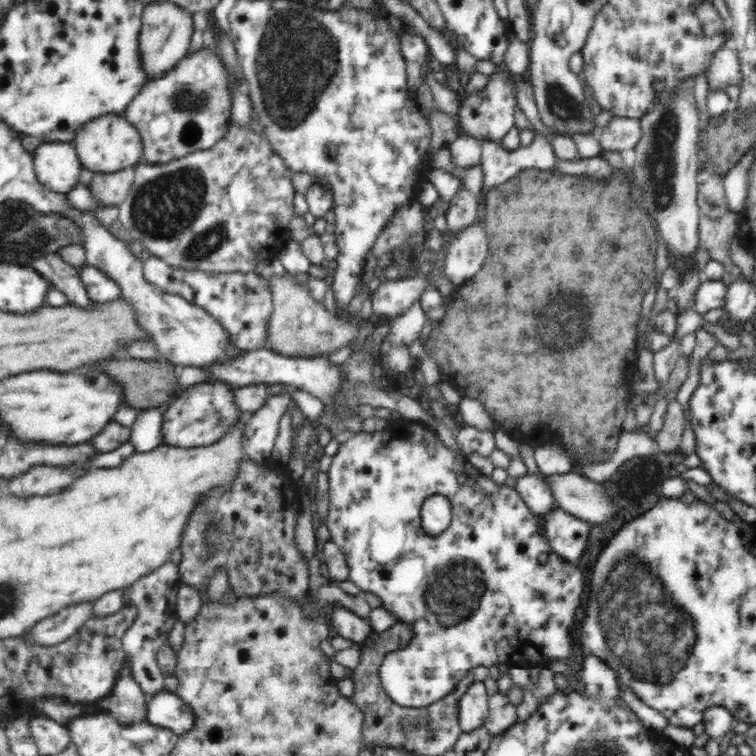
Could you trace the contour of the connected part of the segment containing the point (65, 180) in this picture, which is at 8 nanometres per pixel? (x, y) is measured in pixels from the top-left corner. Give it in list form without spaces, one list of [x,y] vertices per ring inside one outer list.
[[[43,141],[32,155],[37,179],[50,191],[66,194],[78,184],[82,163],[72,142]]]

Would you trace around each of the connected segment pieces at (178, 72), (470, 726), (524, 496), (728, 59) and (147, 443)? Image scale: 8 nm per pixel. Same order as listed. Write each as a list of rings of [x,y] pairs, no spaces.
[[[202,47],[182,57],[174,68],[157,79],[148,80],[140,92],[130,100],[123,114],[124,118],[136,127],[139,138],[142,139],[142,162],[161,165],[184,158],[191,152],[212,148],[232,124],[230,91],[227,90],[227,85],[232,79],[232,74],[226,70],[220,55],[212,48]]]
[[[474,682],[459,701],[458,720],[461,732],[472,732],[485,724],[489,713],[489,696],[483,682]]]
[[[526,474],[518,478],[514,490],[524,504],[539,516],[558,507],[548,484],[541,476]]]
[[[724,44],[724,47],[712,54],[707,72],[709,90],[722,92],[732,84],[740,85],[743,80],[740,68],[736,49],[731,44]]]
[[[141,411],[131,427],[129,448],[135,453],[151,452],[161,445],[162,422],[161,412],[146,413]]]

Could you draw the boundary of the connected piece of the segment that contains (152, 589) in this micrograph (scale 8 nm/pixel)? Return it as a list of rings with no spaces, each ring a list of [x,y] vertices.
[[[169,561],[125,589],[131,604],[136,607],[136,618],[122,635],[121,643],[127,668],[130,669],[131,675],[146,696],[152,696],[164,690],[165,677],[158,666],[157,654],[160,647],[168,641],[170,626],[176,618],[175,604],[180,583],[179,565]]]

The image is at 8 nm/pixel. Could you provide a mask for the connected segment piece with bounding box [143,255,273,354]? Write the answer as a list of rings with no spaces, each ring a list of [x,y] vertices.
[[[151,255],[143,262],[145,279],[160,290],[180,295],[206,311],[222,330],[226,330],[227,344],[244,354],[248,351],[269,348],[269,320],[273,314],[273,293],[269,281],[252,272],[204,272],[170,266],[161,257]]]

